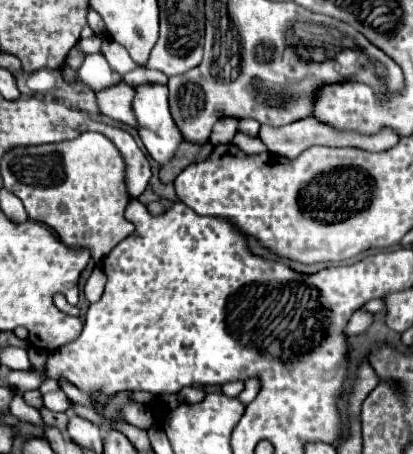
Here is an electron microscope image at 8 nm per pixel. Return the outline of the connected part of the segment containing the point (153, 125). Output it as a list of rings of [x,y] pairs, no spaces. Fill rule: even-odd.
[[[139,84],[133,96],[133,114],[137,132],[153,160],[165,164],[183,142],[167,108],[167,86]]]

